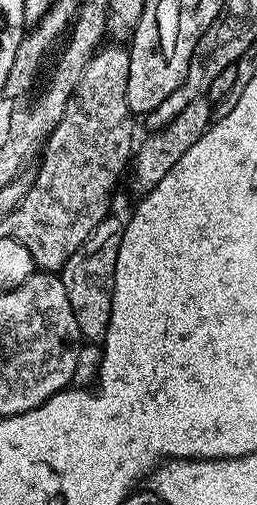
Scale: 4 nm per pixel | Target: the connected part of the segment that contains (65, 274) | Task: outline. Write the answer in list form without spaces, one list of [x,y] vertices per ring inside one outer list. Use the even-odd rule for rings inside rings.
[[[109,215],[90,231],[86,243],[70,255],[59,272],[60,281],[66,287],[70,298],[70,307],[78,322],[81,336],[88,341],[103,340],[109,325],[110,311],[113,305],[114,267],[118,263],[118,247],[122,247],[124,221]]]

